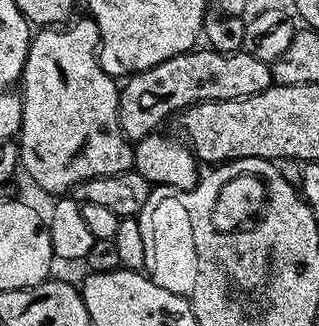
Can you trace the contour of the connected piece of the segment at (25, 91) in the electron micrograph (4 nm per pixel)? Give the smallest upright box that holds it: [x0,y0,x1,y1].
[20,18,134,194]

